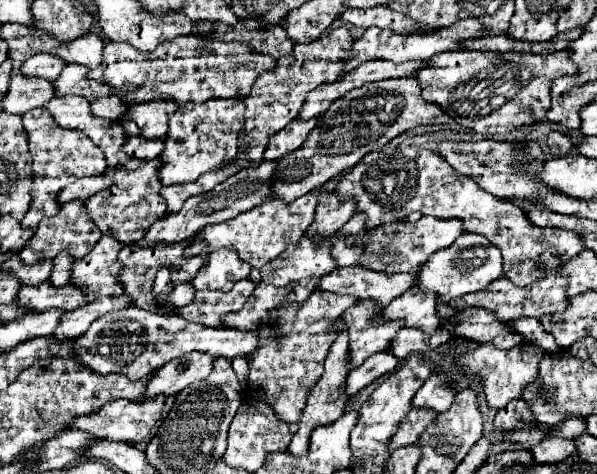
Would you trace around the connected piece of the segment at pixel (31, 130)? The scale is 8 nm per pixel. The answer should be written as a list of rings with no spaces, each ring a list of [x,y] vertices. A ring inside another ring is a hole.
[[[44,107],[30,109],[24,113],[24,129],[28,131],[28,143],[30,143],[30,153],[34,159],[32,171],[34,171],[34,187],[32,187],[32,205],[28,215],[20,221],[22,227],[36,229],[42,217],[52,217],[60,211],[60,203],[56,201],[56,195],[60,189],[70,185],[72,181],[80,177],[90,177],[90,175],[102,175],[106,171],[106,161],[100,149],[84,137],[84,133],[78,133],[74,129],[60,129],[56,121],[52,121],[52,115]]]

